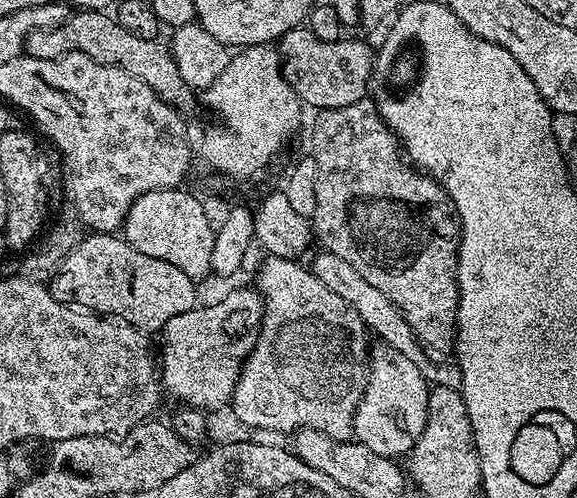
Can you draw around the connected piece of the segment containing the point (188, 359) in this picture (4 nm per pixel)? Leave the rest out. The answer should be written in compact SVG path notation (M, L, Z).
M259 289L232 290L221 302L212 302L209 306L197 305L191 310L174 316L164 326L164 366L162 362L162 386L165 391L182 398L187 407L211 412L219 406L227 407L236 391L236 381L244 359L254 348L260 335L260 325L264 322L264 299Z

